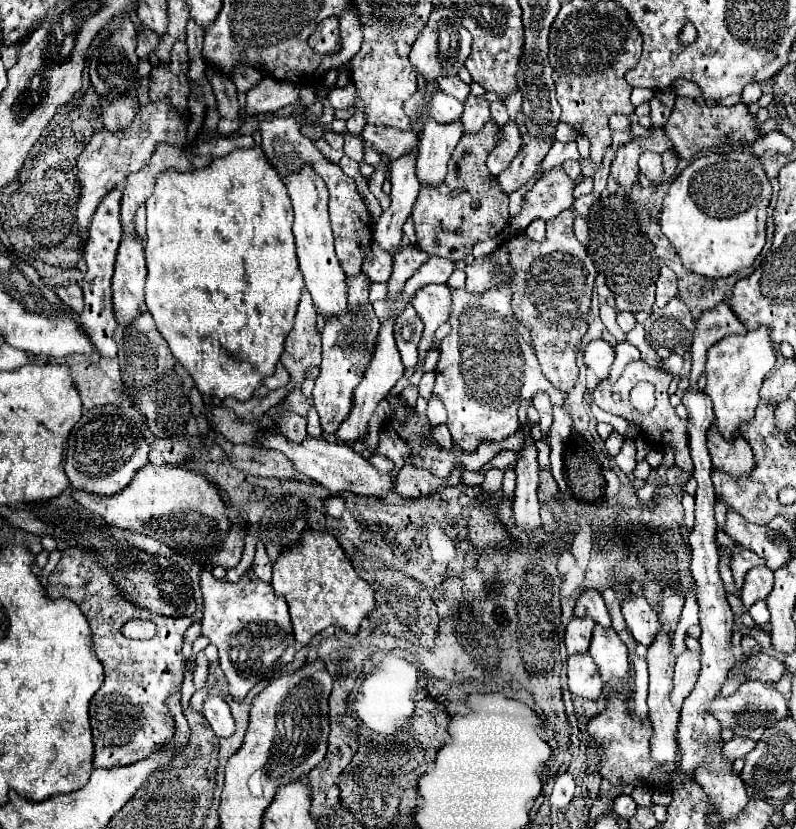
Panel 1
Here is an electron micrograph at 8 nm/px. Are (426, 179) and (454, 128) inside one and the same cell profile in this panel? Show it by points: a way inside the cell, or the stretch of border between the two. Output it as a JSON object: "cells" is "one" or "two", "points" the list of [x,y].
{"cells":"one","points":[[442,145]]}

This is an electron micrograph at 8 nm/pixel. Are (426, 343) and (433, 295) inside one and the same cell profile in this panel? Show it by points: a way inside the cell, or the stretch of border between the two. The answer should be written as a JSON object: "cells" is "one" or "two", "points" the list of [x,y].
{"cells":"one","points":[[432,319]]}

